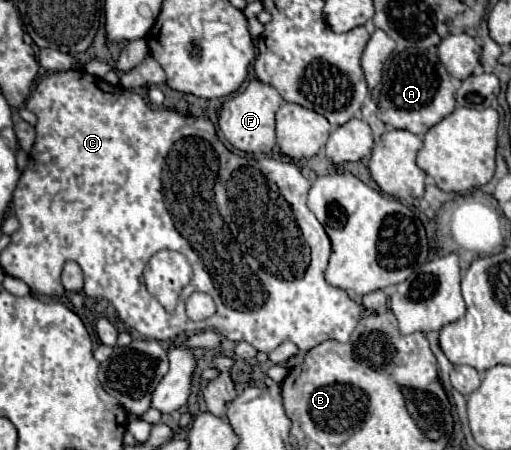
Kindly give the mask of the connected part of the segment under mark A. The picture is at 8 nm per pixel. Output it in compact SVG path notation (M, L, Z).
M408 48L408 50L398 52L388 62L384 84L378 98L378 110L376 110L376 116L384 124L392 128L408 130L422 138L434 124L446 118L454 108L456 108L456 100L454 100L450 74L442 66L434 50Z

